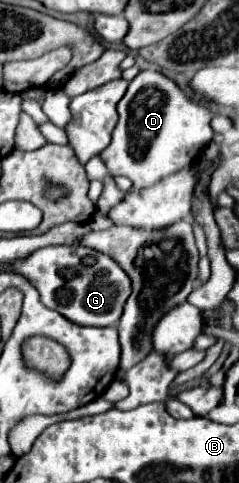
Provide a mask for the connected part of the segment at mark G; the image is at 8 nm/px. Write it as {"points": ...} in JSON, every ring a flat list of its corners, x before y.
{"points":[[46,246,18,262,18,272,40,292,42,304,80,326,116,326,130,296,128,274,106,254,86,246]]}

